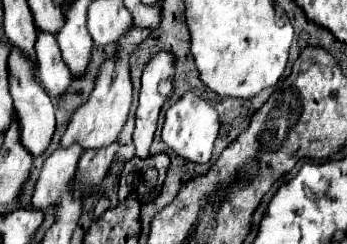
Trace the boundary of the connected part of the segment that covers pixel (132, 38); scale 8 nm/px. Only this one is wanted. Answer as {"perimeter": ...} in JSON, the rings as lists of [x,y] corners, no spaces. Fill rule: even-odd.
{"perimeter":[[[133,27],[121,41],[121,51],[123,51],[123,59],[109,59],[101,65],[99,77],[95,81],[95,89],[89,95],[89,101],[83,103],[75,115],[71,117],[71,123],[65,131],[65,135],[61,137],[61,147],[67,149],[69,145],[79,145],[83,151],[87,149],[103,149],[109,147],[109,143],[117,141],[119,131],[123,129],[125,121],[127,121],[127,113],[129,113],[129,105],[131,105],[131,79],[129,79],[129,67],[127,67],[127,59],[125,55],[139,45],[145,37],[149,37],[147,29],[137,29]]]}

